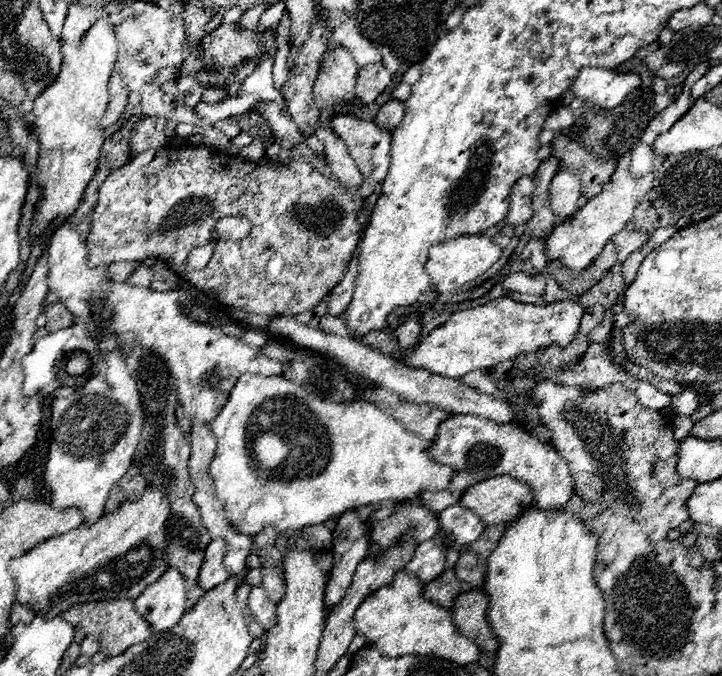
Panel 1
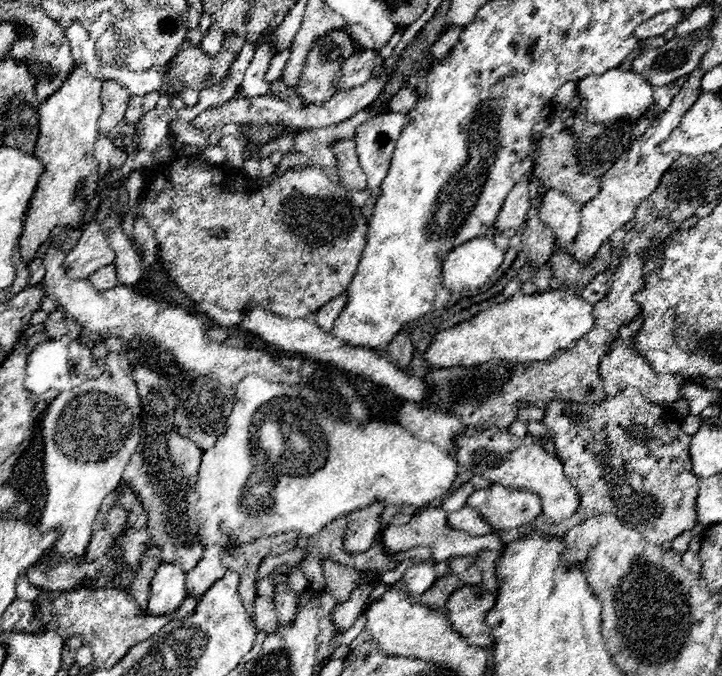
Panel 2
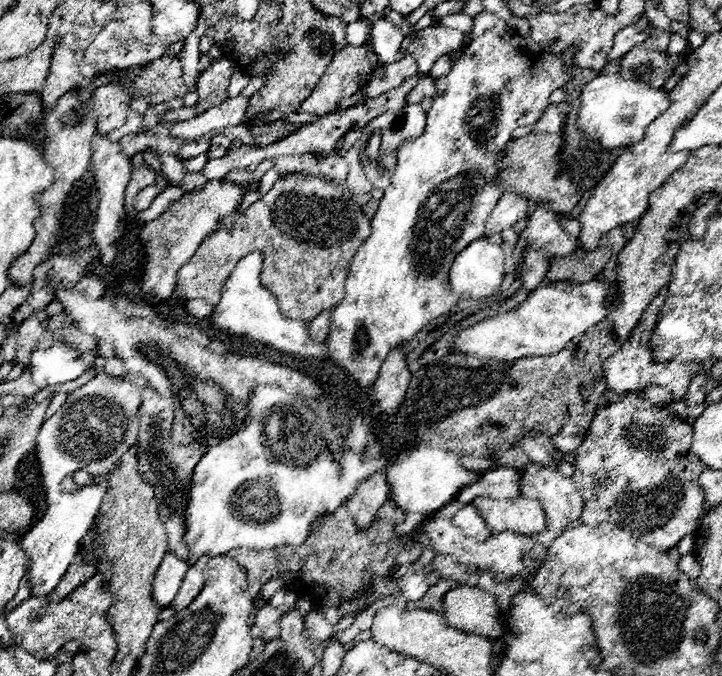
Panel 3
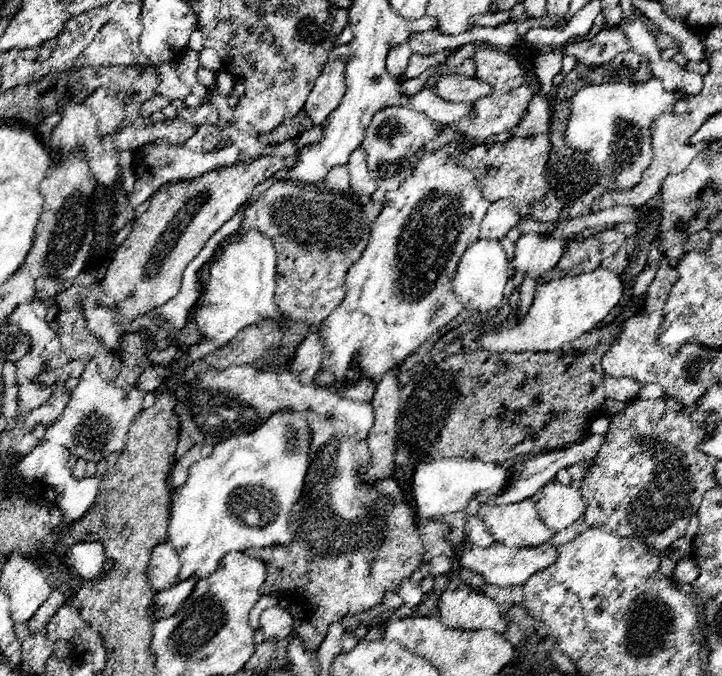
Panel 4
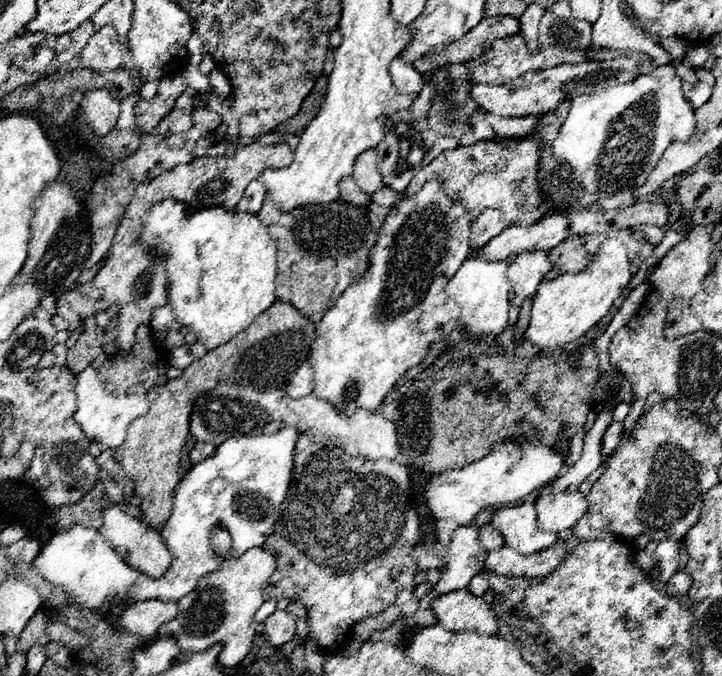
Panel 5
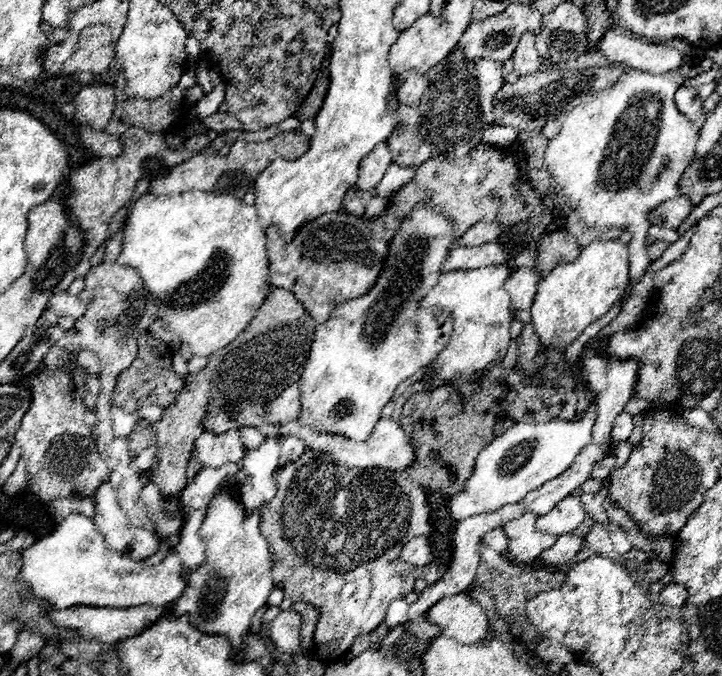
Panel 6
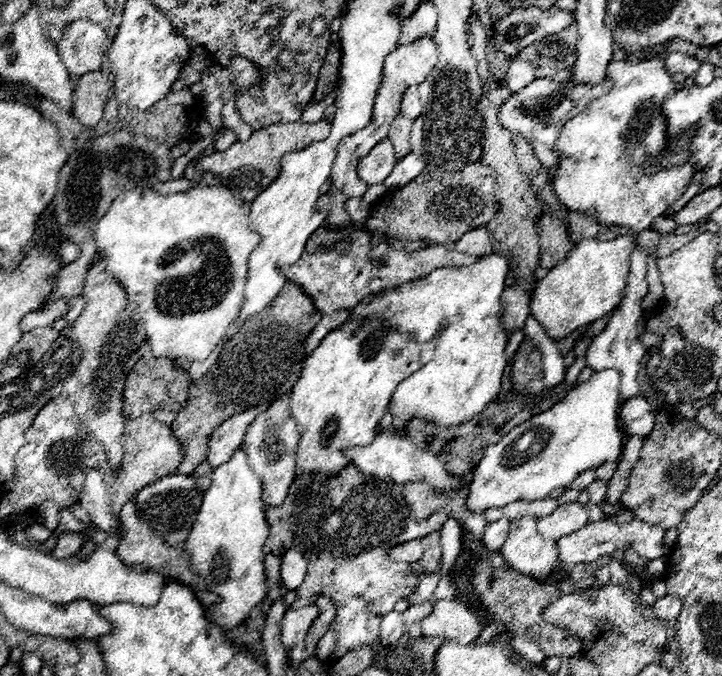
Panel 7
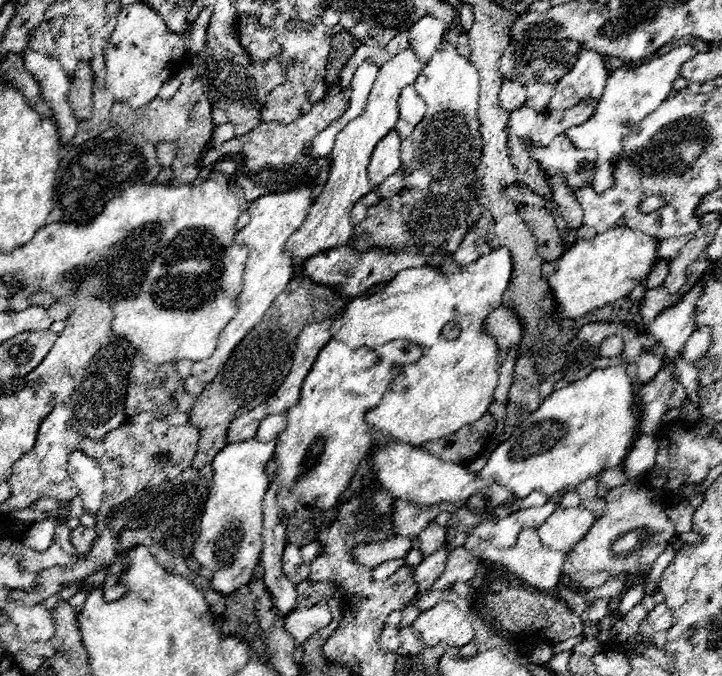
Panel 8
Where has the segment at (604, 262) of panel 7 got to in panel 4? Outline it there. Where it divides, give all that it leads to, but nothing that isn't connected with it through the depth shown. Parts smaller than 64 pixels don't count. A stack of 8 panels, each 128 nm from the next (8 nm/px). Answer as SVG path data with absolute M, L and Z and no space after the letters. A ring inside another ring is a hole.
M598 266L594 272L580 276L566 276L538 284L536 296L526 318L512 330L490 330L478 338L480 346L492 354L502 352L554 352L562 344L576 340L584 332L590 332L598 322L602 322L622 298L622 278L620 274Z

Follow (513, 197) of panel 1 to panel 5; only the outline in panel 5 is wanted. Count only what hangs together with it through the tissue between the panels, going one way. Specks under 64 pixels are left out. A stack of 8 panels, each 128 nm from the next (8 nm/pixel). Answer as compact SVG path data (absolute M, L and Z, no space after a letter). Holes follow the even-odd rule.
M484 210L474 222L472 222L472 234L470 234L470 244L472 248L486 244L490 238L498 236L504 228L508 228L510 222L502 218L498 210Z

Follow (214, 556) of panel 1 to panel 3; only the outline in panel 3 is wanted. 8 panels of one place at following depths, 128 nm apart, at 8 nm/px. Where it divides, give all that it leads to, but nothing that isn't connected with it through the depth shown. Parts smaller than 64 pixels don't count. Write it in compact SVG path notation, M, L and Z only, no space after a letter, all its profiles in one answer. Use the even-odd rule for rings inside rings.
M202 556L202 558L186 572L186 576L184 576L184 580L182 580L182 586L180 586L180 590L178 590L178 596L170 602L168 608L182 610L182 608L186 608L186 604L190 604L190 602L198 596L198 592L200 592L202 586L204 586L204 570L206 570L208 560L210 560L208 556Z

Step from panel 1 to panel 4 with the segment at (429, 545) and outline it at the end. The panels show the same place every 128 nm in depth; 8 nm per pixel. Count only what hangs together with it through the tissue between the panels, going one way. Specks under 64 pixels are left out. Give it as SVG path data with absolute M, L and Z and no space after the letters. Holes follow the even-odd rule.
M404 580L402 582L402 586L400 586L400 592L398 592L400 596L402 596L402 600L404 600L404 604L406 606L410 606L410 608L414 608L414 606L418 606L420 602L422 602L422 592L420 592L420 588L418 588L418 584L414 584L414 582L410 582L410 580Z

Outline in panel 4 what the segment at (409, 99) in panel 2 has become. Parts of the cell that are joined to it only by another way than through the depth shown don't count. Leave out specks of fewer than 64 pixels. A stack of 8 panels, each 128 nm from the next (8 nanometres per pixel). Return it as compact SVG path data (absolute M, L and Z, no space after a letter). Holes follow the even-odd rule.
M458 74L450 76L440 76L436 94L448 102L464 102L464 104L474 104L482 96L492 94L492 86L476 80L476 78L466 78Z

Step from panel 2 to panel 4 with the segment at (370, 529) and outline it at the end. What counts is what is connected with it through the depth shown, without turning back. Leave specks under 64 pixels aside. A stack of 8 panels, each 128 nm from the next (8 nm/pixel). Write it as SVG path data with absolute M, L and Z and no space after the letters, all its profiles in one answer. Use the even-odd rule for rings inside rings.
M390 370L372 398L372 408L376 414L376 422L368 434L368 448L372 452L372 464L360 476L366 482L376 482L394 472L394 430L400 408L400 388L396 380L396 372Z

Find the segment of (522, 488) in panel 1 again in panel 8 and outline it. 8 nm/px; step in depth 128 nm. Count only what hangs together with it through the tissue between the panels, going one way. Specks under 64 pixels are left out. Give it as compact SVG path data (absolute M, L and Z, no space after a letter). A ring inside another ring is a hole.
M524 528L518 536L516 546L502 552L500 564L506 566L522 582L544 592L556 588L562 576L564 558L566 554L542 546L536 530Z

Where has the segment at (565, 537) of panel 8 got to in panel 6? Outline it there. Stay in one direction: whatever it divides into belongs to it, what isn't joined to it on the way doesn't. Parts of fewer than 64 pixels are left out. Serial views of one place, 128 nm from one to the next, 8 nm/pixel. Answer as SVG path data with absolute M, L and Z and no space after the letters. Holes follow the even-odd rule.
M566 496L566 500L558 502L548 514L536 520L536 528L538 532L562 536L576 530L584 522L584 518L586 518L586 510L582 508L580 498Z

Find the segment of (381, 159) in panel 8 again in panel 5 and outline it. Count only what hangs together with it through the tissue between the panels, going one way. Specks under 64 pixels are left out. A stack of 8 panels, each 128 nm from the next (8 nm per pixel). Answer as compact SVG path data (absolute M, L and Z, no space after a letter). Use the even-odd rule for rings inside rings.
M366 150L366 152L362 152L362 156L358 156L358 162L354 164L352 178L354 178L356 186L366 194L372 194L382 188L382 176L376 166L376 156L378 156L376 150Z

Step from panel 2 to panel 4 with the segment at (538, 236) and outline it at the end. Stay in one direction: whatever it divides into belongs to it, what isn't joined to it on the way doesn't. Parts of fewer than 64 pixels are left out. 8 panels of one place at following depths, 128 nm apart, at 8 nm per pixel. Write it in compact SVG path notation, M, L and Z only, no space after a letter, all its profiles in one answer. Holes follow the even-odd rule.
M524 278L522 286L520 286L520 306L518 306L518 320L522 320L526 316L526 312L530 310L532 306L532 300L534 300L534 292L536 292L536 286L538 286L538 280L534 278Z

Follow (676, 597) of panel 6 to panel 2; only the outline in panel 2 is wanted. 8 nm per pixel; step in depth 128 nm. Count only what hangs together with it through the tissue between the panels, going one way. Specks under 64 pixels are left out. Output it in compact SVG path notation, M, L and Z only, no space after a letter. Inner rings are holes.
M690 550L682 554L682 562L684 562L686 568L690 568L690 572L694 572L694 574L698 574L702 568L698 554L694 554L694 552L690 552Z

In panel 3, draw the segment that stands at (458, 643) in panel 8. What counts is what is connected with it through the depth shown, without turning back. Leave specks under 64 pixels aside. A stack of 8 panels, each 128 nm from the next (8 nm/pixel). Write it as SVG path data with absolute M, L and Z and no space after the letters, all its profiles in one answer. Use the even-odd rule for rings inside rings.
M458 586L444 596L446 622L466 634L498 638L504 634L504 622L496 600L482 588Z

